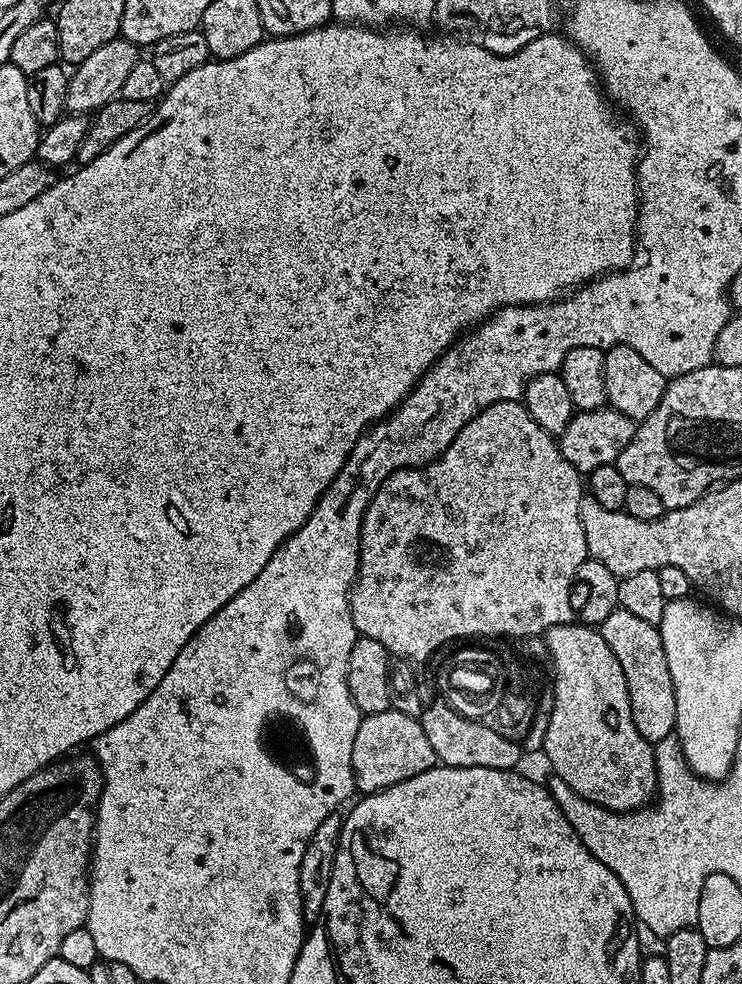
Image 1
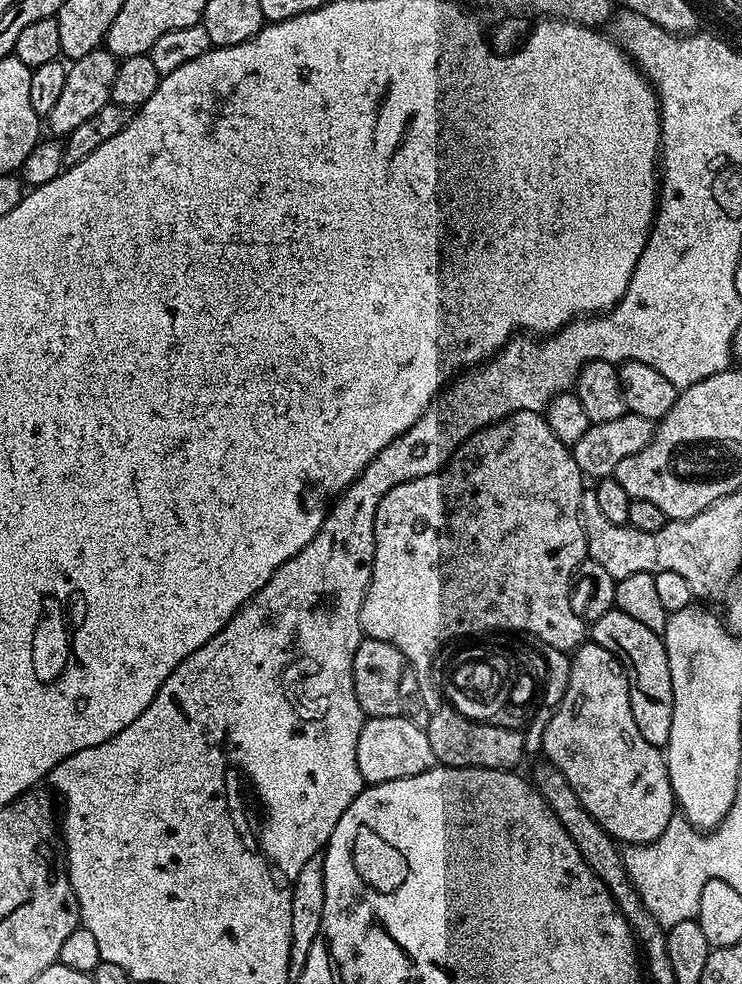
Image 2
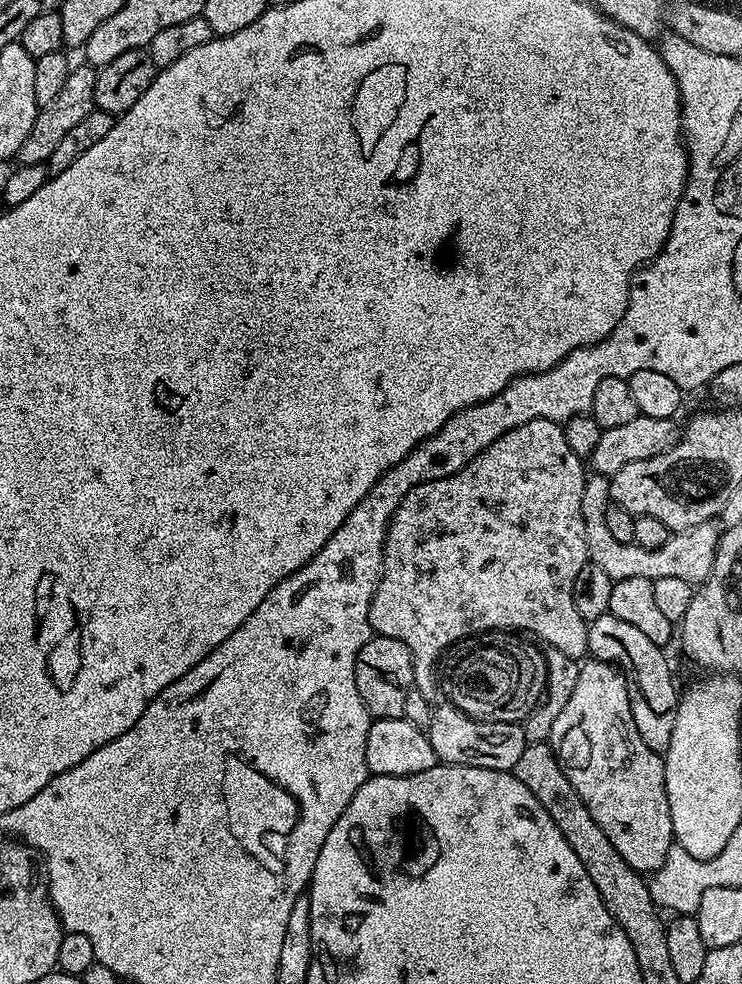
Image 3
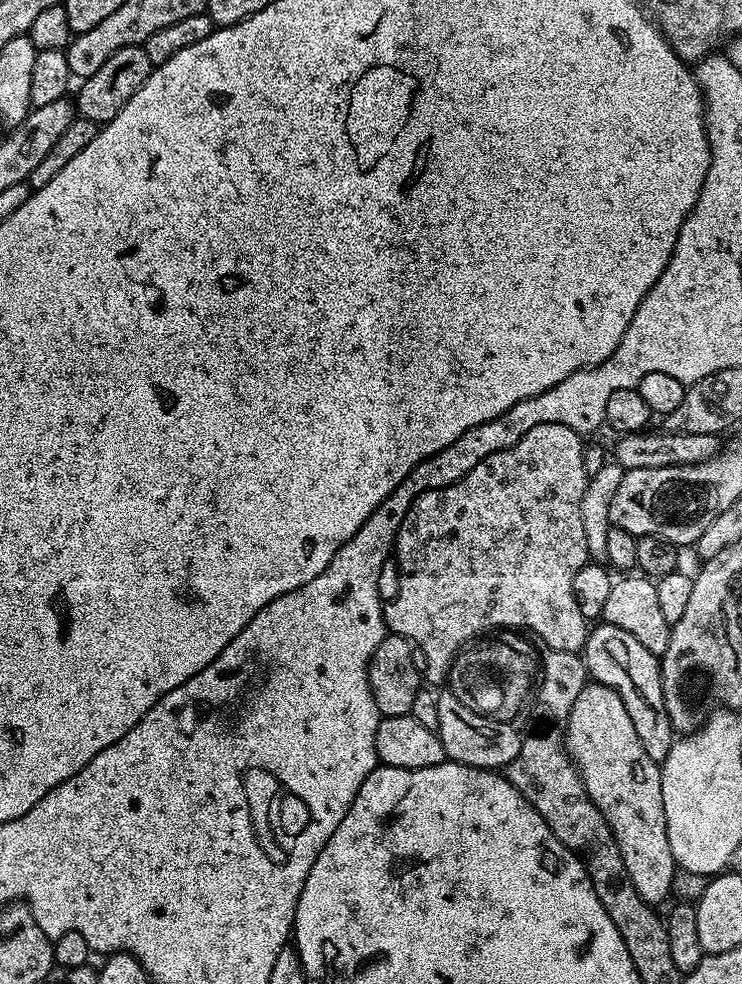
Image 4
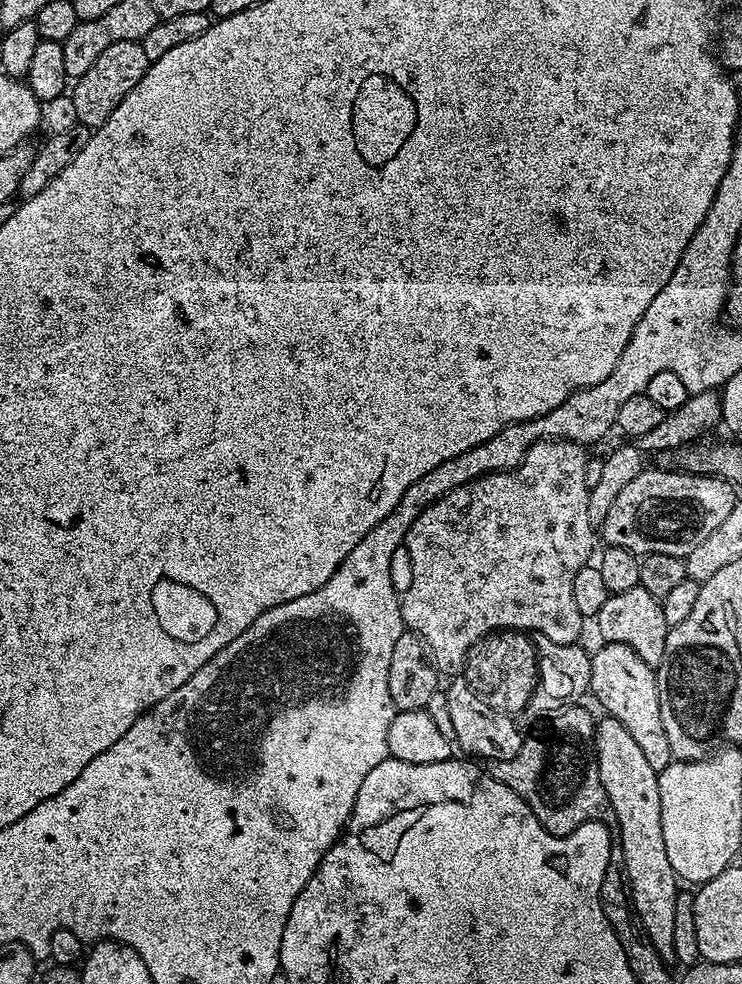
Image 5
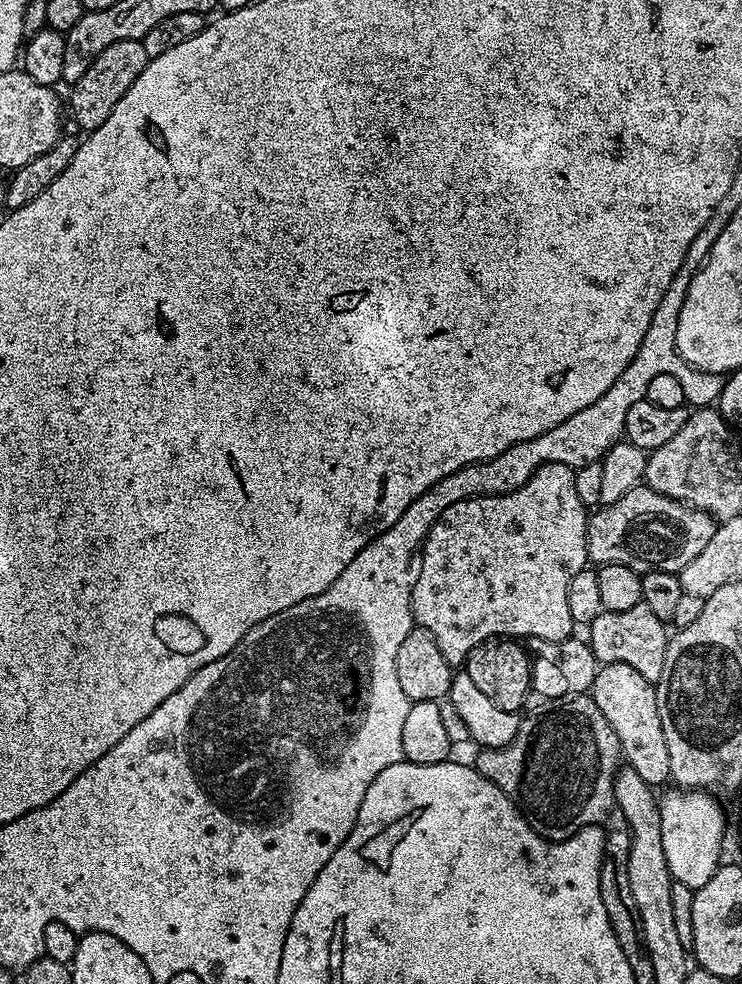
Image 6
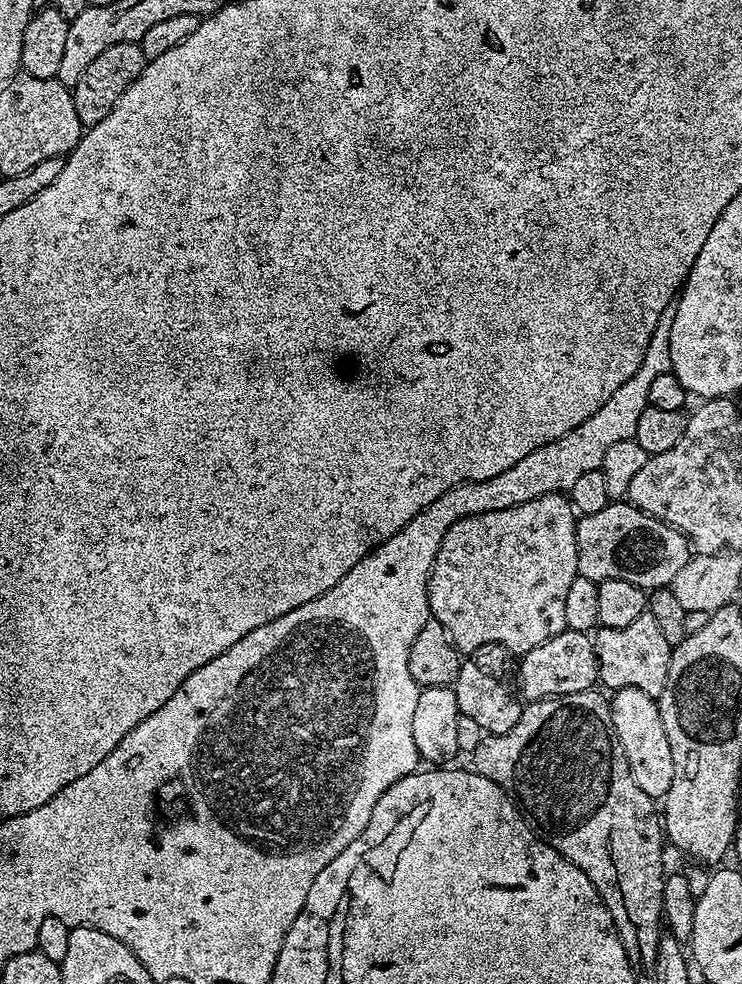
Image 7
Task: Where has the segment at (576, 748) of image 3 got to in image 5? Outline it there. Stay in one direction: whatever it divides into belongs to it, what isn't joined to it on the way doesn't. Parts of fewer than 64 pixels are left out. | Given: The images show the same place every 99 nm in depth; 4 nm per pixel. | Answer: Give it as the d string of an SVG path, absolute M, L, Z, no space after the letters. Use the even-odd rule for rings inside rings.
M605 715L596 725L594 747L596 749L596 761L598 762L598 774L602 778L602 786L606 790L606 798L611 815L616 816L616 824L620 827L618 832L618 852L624 855L622 867L625 876L628 877L630 889L630 903L634 909L634 915L648 940L665 962L675 961L674 954L674 906L676 905L676 893L678 891L678 879L674 867L666 856L665 839L662 834L662 803L659 802L659 778L654 766L646 762L642 750L634 738L630 738L630 730L622 726L614 717Z

